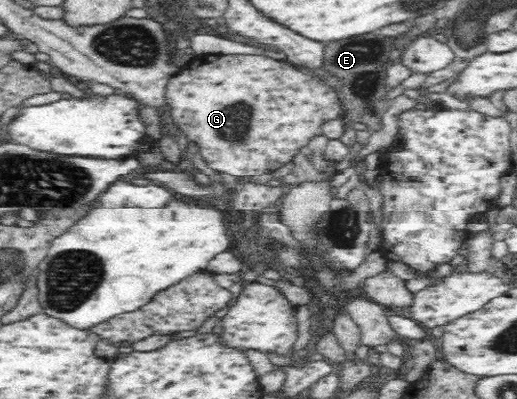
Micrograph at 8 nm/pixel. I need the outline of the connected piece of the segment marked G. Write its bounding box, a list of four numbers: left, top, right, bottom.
[165,54,341,177]

